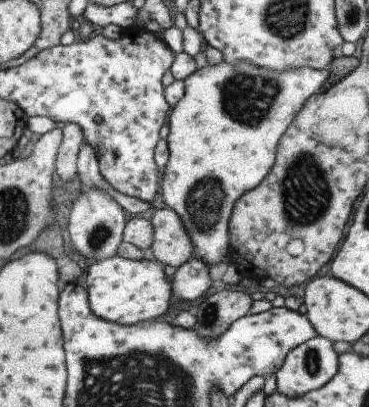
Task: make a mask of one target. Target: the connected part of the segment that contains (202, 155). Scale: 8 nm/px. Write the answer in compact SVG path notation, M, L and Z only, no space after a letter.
M224 60L220 64L207 64L185 80L186 94L173 108L168 119L170 160L164 169L162 199L184 220L196 247L195 256L203 258L210 266L224 263L224 257L231 251L230 223L236 203L248 191L255 190L273 169L283 133L312 95L322 91L329 76L329 69L303 66L280 72L250 61L233 65Z

